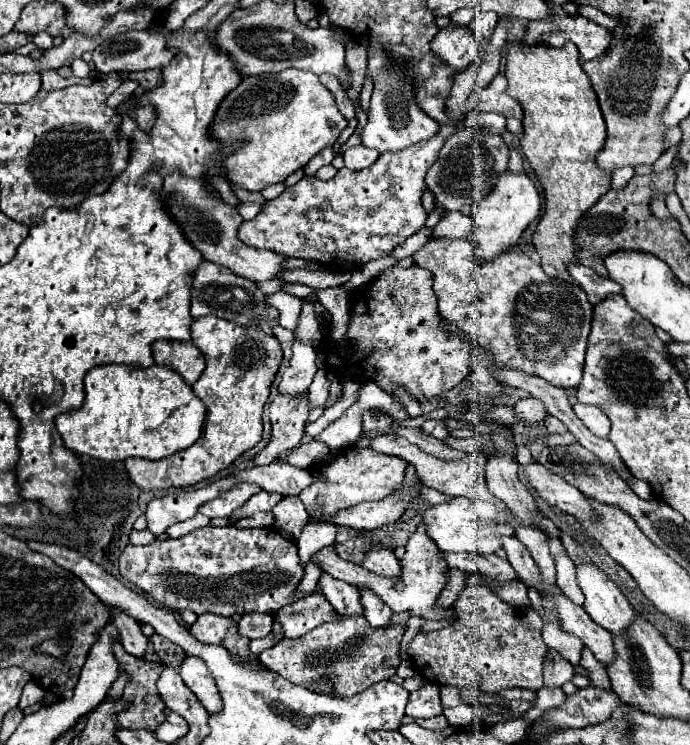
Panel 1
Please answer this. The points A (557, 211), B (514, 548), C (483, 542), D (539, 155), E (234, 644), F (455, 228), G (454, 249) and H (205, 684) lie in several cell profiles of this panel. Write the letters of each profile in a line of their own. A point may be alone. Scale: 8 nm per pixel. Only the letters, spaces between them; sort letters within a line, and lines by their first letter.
A D
B
C
E
F
G
H

